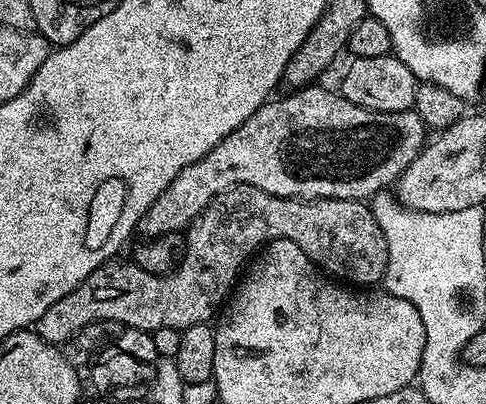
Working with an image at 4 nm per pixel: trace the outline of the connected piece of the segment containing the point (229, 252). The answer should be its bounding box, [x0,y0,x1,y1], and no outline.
[36,186,388,347]

